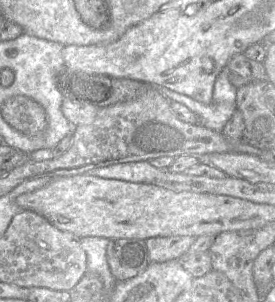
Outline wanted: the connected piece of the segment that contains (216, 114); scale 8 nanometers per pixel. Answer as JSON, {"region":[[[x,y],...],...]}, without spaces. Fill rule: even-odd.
{"region":[[[163,86],[151,87],[157,89],[171,102],[175,101],[187,106],[198,116],[200,125],[216,132],[221,133],[226,123],[236,111],[235,104],[225,102],[204,104]]]}

